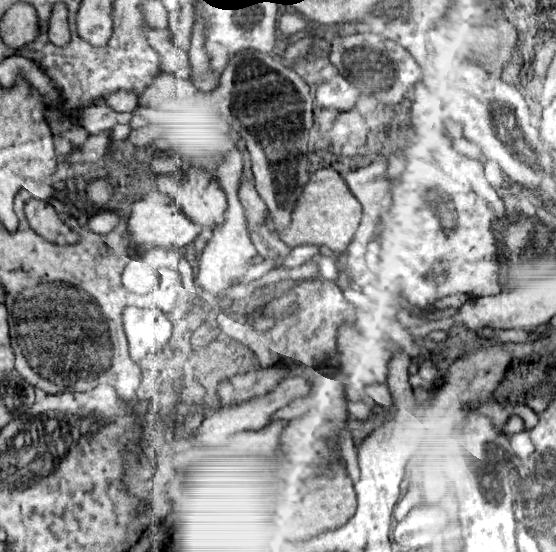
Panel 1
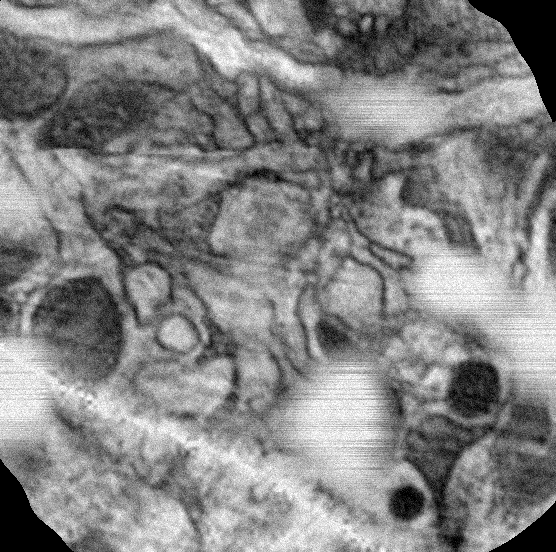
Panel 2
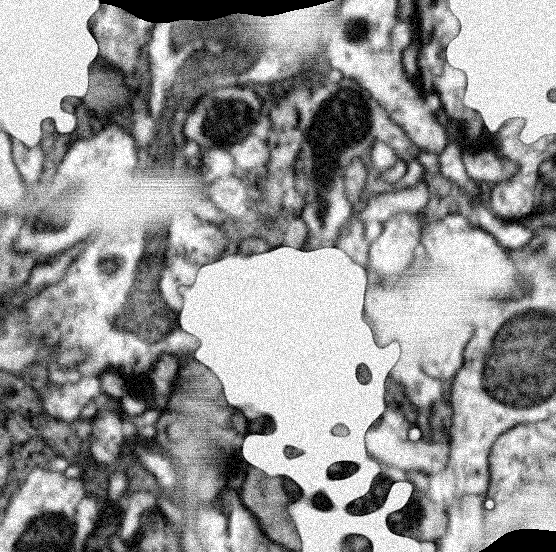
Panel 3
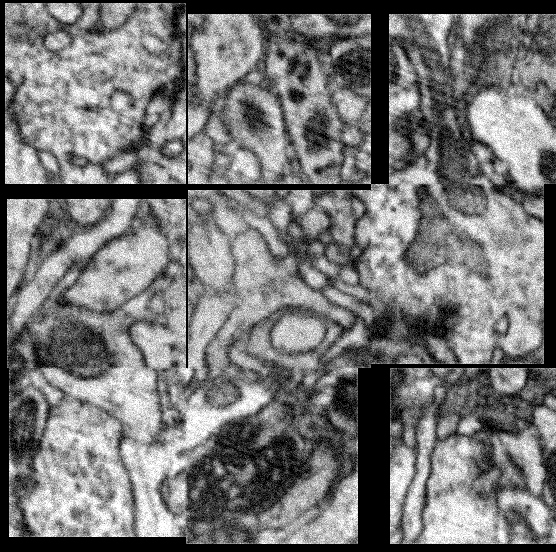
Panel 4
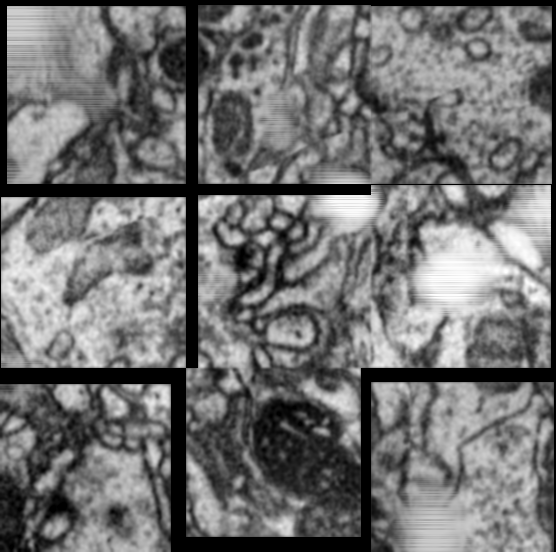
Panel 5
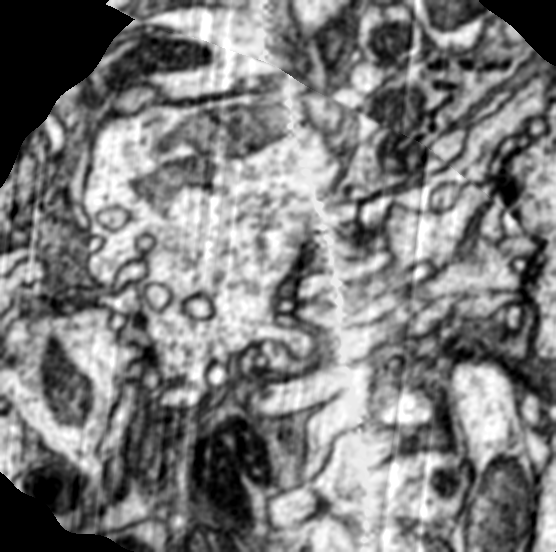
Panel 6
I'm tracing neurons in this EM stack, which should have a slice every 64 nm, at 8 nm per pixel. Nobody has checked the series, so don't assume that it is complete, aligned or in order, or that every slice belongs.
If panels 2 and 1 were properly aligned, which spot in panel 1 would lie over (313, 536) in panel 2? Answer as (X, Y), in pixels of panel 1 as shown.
(139, 64)

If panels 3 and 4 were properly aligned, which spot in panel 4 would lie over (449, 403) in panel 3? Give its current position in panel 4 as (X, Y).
(160, 376)

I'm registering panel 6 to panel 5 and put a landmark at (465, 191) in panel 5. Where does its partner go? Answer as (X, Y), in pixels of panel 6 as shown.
(522, 337)

